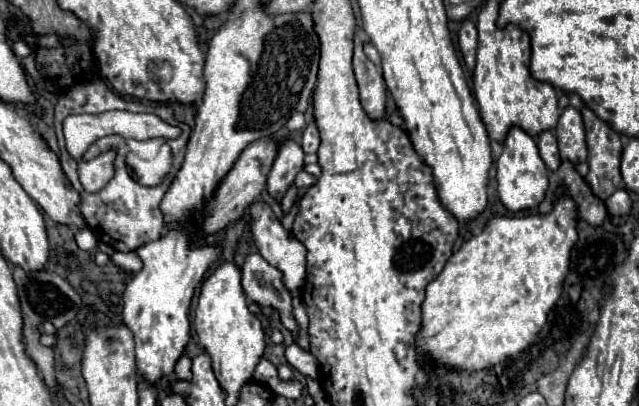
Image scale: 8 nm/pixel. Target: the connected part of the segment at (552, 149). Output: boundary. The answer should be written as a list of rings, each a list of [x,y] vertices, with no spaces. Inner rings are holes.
[[[553,131],[539,133],[537,145],[539,145],[539,153],[541,153],[541,159],[545,161],[545,165],[551,171],[555,171],[559,167],[559,163],[561,163],[561,157],[559,157],[559,151],[557,151],[557,141],[555,141]]]

